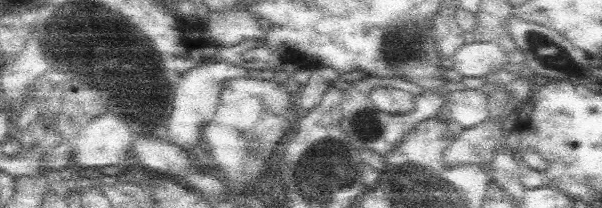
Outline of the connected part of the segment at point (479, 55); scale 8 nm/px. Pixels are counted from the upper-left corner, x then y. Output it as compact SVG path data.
M468 43L462 45L446 65L462 77L480 77L488 71L498 73L504 63L508 63L508 55L498 43Z

